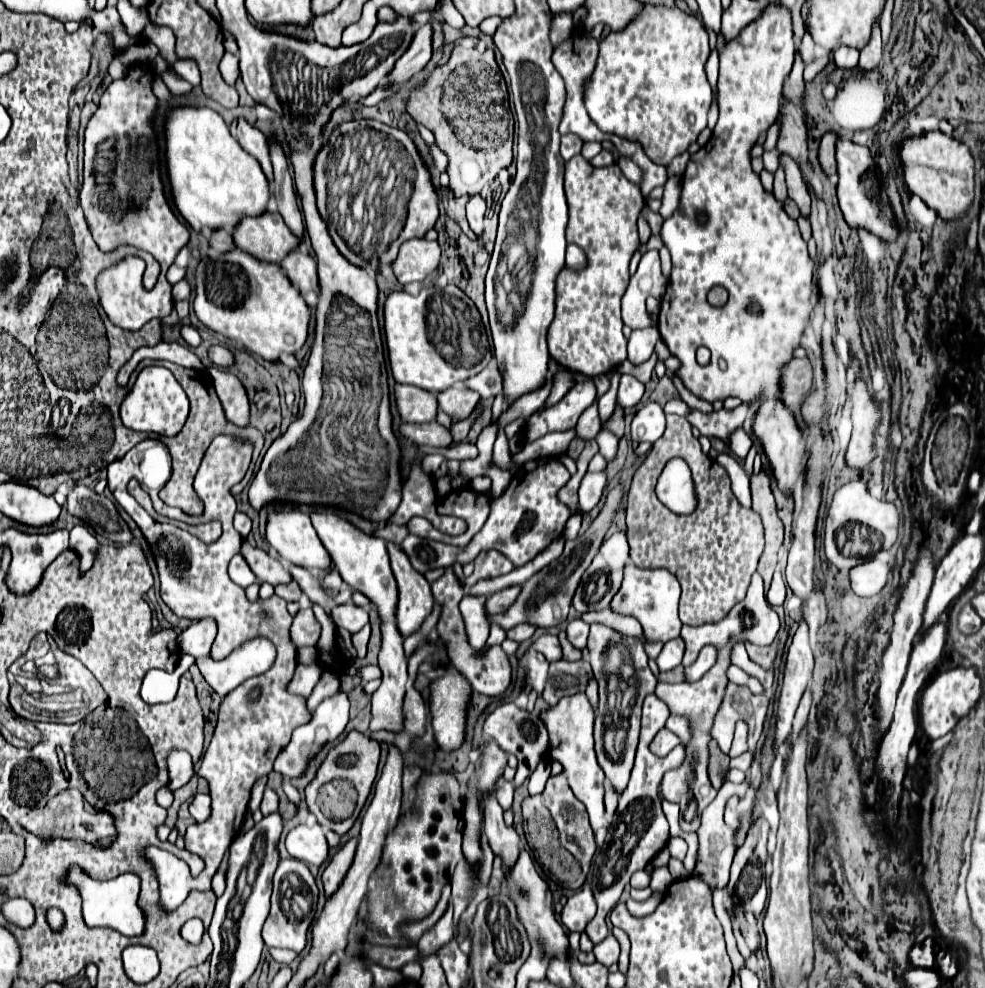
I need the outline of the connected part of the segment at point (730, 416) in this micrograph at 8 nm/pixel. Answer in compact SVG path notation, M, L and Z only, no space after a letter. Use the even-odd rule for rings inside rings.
M741 404L735 410L719 410L713 414L701 414L697 410L693 410L687 420L703 434L709 438L719 438L725 446L727 446L727 438L731 436L731 430L737 430L743 426L747 412L751 410L751 406Z

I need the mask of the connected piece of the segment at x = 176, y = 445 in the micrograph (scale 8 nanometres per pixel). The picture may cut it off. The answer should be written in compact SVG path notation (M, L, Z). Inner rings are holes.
M173 370L173 374L175 374L177 382L181 384L181 388L185 390L185 394L187 394L187 398L189 398L189 402L191 402L191 412L189 412L185 426L181 428L179 434L175 434L175 436L171 436L171 438L159 434L159 440L169 446L172 457L171 477L164 488L160 490L159 498L161 498L165 504L169 504L169 506L183 508L185 514L197 516L203 512L204 506L202 503L199 503L202 502L202 500L199 500L199 496L197 496L197 493L193 490L193 476L195 476L195 472L197 472L197 468L199 468L199 462L201 462L201 458L203 458L207 446L211 444L211 440L213 440L215 436L219 436L219 434L227 434L227 436L233 436L233 438L247 436L249 442L251 442L253 448L255 448L255 458L257 458L257 454L259 454L259 450L261 450L261 446L263 446L263 436L261 436L255 428L251 428L251 426L249 426L247 430L245 430L245 428L239 430L237 426L233 426L233 424L229 424L229 422L225 420L223 410L221 410L221 402L219 402L219 398L217 398L217 394L215 394L215 390L213 390L213 386L211 386L211 378L209 378L209 374L207 374L205 370Z

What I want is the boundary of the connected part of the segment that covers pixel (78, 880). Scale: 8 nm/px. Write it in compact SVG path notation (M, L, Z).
M77 866L69 870L69 882L75 884L83 898L83 920L87 926L115 928L125 936L141 936L145 932L145 912L137 904L139 900L139 878L135 874L121 874L115 880L93 880L83 874Z

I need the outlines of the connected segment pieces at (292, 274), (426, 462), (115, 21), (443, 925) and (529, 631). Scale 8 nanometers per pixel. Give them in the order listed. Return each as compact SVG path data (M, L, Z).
M301 250L291 252L279 266L285 270L289 280L301 292L317 292L319 294L319 276L317 276L317 258L303 254Z
M431 454L423 458L421 462L422 469L427 474L434 474L443 463L445 457L440 454Z
M107 6L103 8L101 12L93 10L91 12L91 22L93 22L93 28L97 32L103 32L107 36L111 36L113 40L113 46L115 46L115 56L119 56L121 52L125 52L127 48L135 46L135 44L141 44L143 42L143 36L129 36L121 18L119 18L119 12L115 6Z
M449 902L449 908L439 918L439 922L433 928L429 928L421 936L421 940L417 942L417 948L419 948L421 954L437 952L439 948L443 948L445 944L449 944L455 938L455 930L453 930L453 924L451 924L451 916L453 916L453 910L451 910L451 902Z
M525 622L525 624L519 624L519 626L511 628L511 630L507 632L507 638L517 640L517 642L523 642L523 640L531 638L531 636L535 634L535 630L537 630L537 626L531 626L529 622Z

